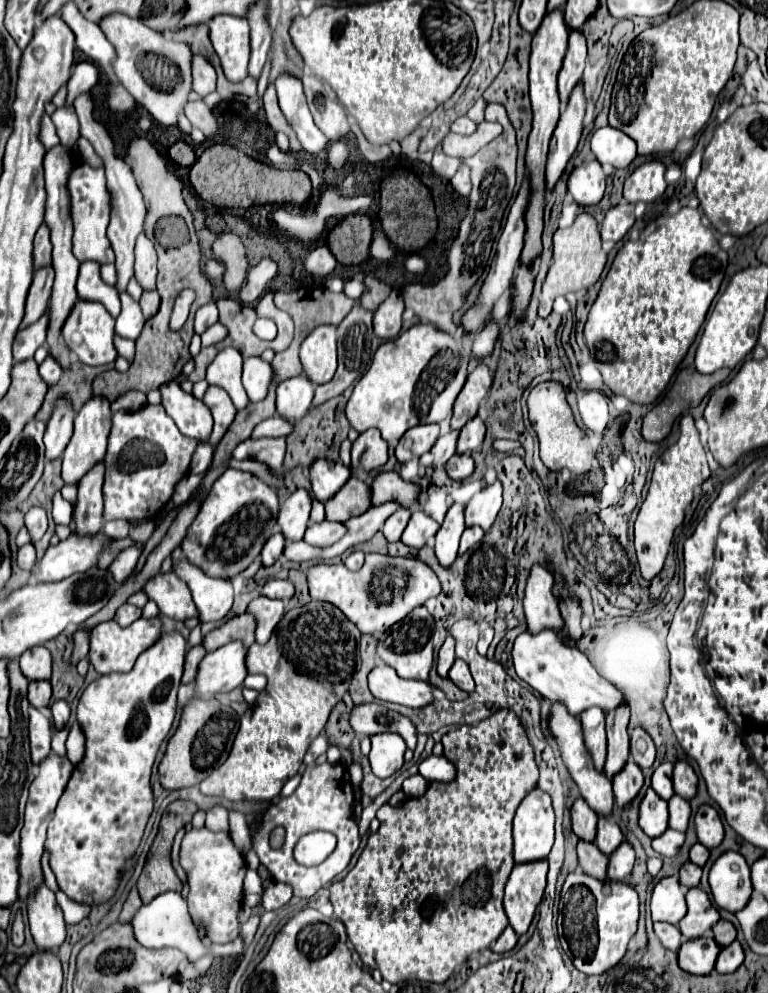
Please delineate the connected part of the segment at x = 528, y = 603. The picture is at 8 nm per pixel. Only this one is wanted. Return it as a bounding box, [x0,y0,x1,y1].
[524,563,564,635]

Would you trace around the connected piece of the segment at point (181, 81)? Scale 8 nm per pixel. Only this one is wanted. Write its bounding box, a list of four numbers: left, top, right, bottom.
[98,13,192,127]

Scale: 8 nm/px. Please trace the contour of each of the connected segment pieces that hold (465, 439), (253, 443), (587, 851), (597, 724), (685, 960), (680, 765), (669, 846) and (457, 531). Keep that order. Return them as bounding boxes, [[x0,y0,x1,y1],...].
[[458,415,484,453],[232,437,286,471],[578,841,608,881],[580,707,606,771],[678,937,720,975],[674,761,698,801],[652,829,684,857],[436,503,466,567]]

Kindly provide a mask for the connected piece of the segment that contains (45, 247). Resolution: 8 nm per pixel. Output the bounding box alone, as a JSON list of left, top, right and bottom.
[34,223,52,267]

